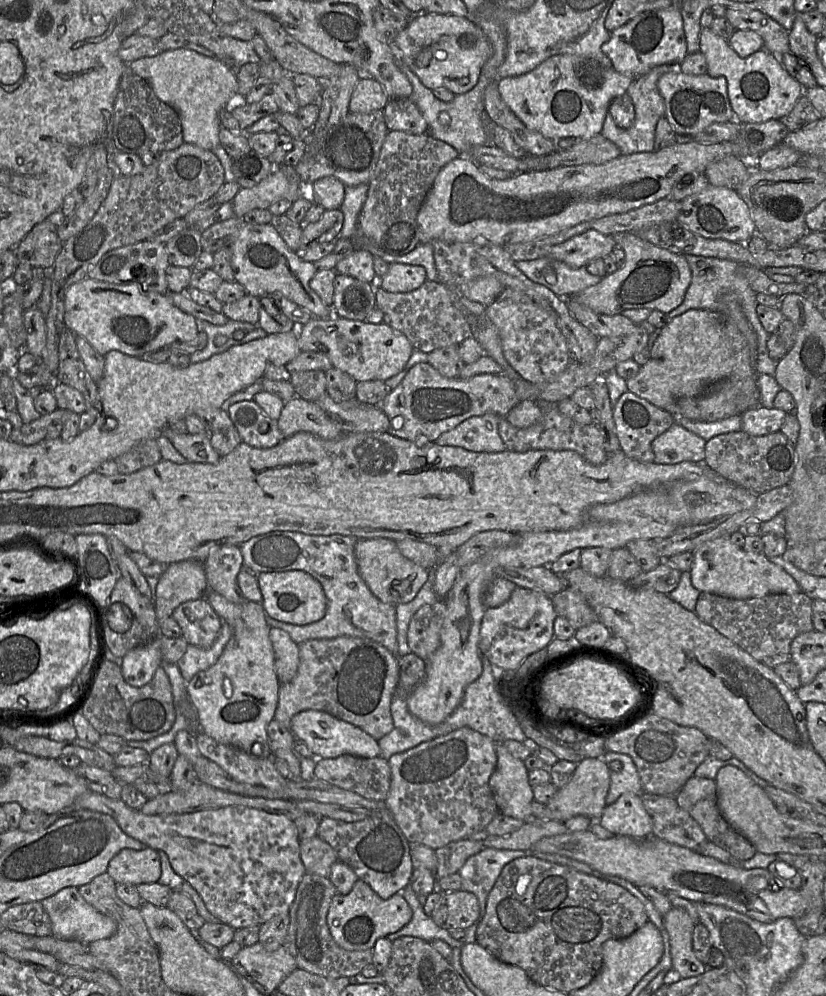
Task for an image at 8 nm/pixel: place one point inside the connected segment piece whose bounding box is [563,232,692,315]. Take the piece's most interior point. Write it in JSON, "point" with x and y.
{"point":[651,277]}

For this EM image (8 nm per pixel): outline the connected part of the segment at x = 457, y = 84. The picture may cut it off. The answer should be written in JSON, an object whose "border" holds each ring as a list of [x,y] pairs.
{"border":[[[423,12],[410,19],[408,25],[396,36],[394,49],[403,63],[428,89],[445,87],[453,94],[463,94],[477,83],[481,68],[492,54],[492,46],[484,32],[466,17]]]}

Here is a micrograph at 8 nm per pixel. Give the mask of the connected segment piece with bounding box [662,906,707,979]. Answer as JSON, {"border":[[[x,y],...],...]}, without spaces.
{"border":[[[674,906],[662,917],[663,926],[669,935],[672,968],[682,979],[703,974],[707,966],[695,956],[692,947],[692,934],[696,922],[684,909]]]}

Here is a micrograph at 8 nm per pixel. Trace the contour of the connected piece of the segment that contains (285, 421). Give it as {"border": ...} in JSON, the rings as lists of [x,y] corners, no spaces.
{"border":[[[300,397],[285,403],[277,422],[285,438],[308,432],[325,440],[334,440],[344,434],[339,424],[329,418],[315,402]]]}

